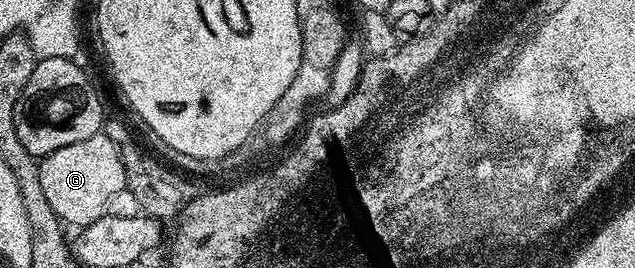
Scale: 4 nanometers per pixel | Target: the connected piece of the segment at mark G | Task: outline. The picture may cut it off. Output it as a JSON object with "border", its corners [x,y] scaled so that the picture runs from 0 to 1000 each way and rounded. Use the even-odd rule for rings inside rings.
{"border":[[[157,496],[134,526],[121,526],[121,541],[102,541],[102,556],[90,556],[80,578],[66,582],[61,608],[65,690],[71,705],[71,735],[77,735],[77,765],[91,795],[101,836],[120,832],[129,854],[170,799],[172,776],[194,713],[202,709],[200,623],[194,612],[191,549],[180,534],[170,504]]]}

